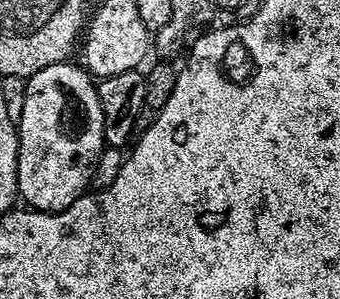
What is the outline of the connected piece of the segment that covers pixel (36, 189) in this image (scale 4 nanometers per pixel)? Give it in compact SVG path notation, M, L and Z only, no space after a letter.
M61 63L42 67L27 78L26 103L22 103L22 115L18 122L18 159L16 160L16 191L25 206L38 213L61 213L91 186L94 167L104 152L104 128L102 107L96 94L93 78L79 64Z

